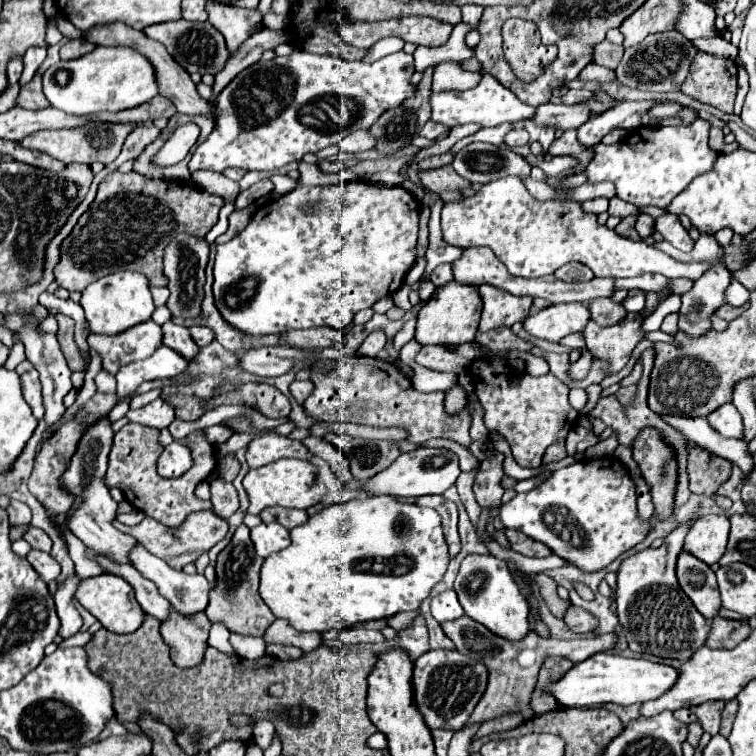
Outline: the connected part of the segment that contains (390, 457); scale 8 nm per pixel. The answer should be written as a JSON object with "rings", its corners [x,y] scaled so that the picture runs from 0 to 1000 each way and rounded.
{"rings":[[[430,573],[427,581],[438,583],[438,589],[448,591],[462,604],[462,610],[467,612],[464,626],[475,636],[491,634],[530,602],[528,586],[522,583],[483,583],[443,573]]]}

